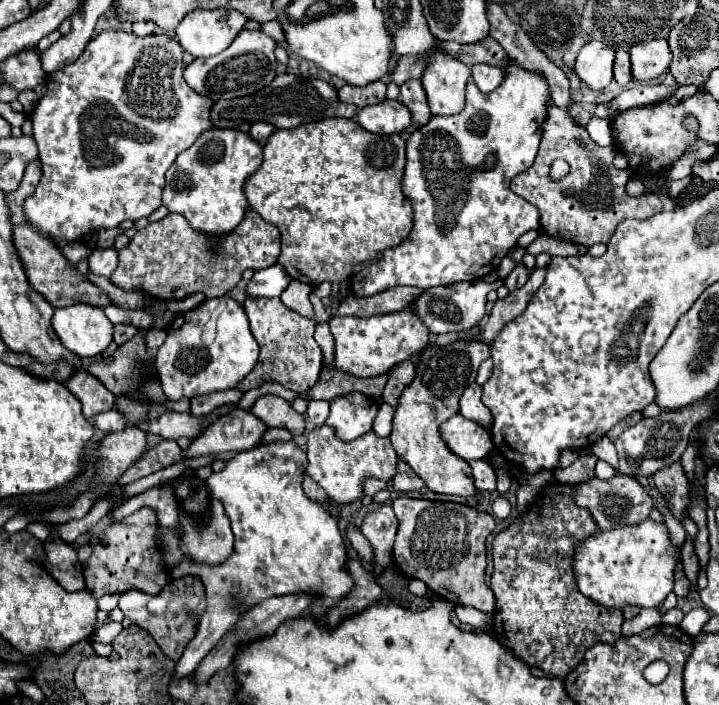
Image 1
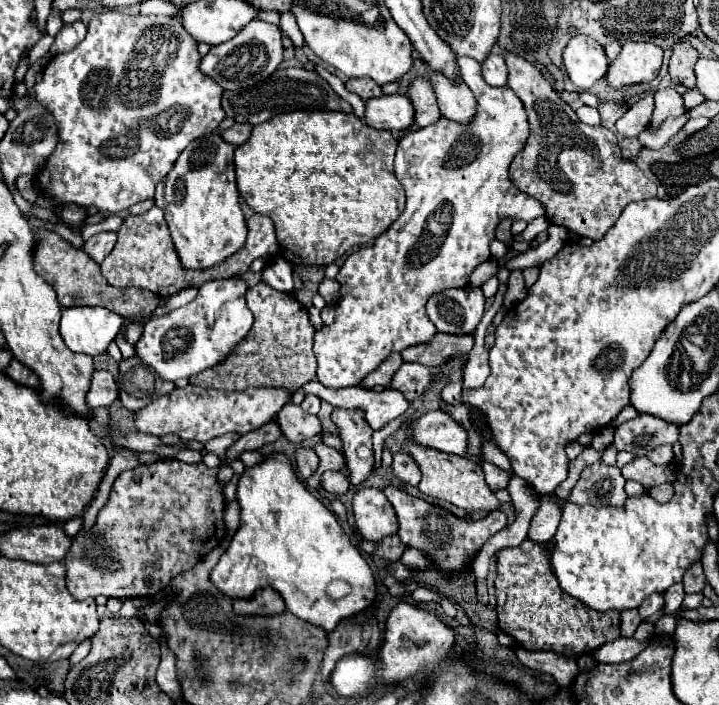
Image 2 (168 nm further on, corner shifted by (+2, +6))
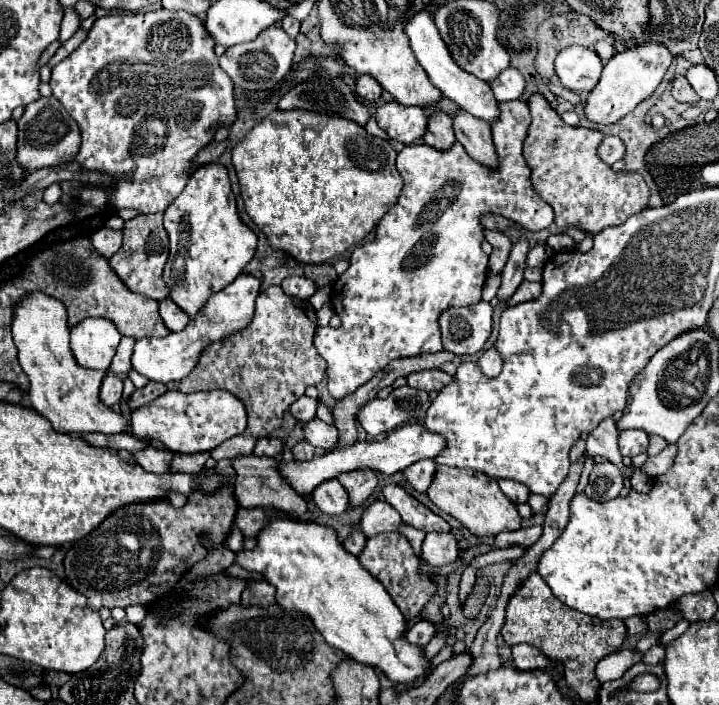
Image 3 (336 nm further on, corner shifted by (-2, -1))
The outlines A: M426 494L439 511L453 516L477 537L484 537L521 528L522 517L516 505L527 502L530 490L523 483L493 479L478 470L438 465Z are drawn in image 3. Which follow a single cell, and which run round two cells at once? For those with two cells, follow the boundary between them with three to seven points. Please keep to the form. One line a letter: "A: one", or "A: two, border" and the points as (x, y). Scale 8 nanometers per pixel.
A: two, border (497, 479), (499, 490), (515, 505)

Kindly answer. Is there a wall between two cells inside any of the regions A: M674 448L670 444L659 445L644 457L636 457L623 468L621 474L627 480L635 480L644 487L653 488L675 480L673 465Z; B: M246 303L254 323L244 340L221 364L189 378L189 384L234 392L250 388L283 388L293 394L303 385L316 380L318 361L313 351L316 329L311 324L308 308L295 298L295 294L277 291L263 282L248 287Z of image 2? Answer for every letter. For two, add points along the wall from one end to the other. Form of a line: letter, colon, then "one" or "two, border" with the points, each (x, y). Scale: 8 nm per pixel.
A: two, border (646, 455), (656, 464), (663, 466), (672, 464)
B: one

